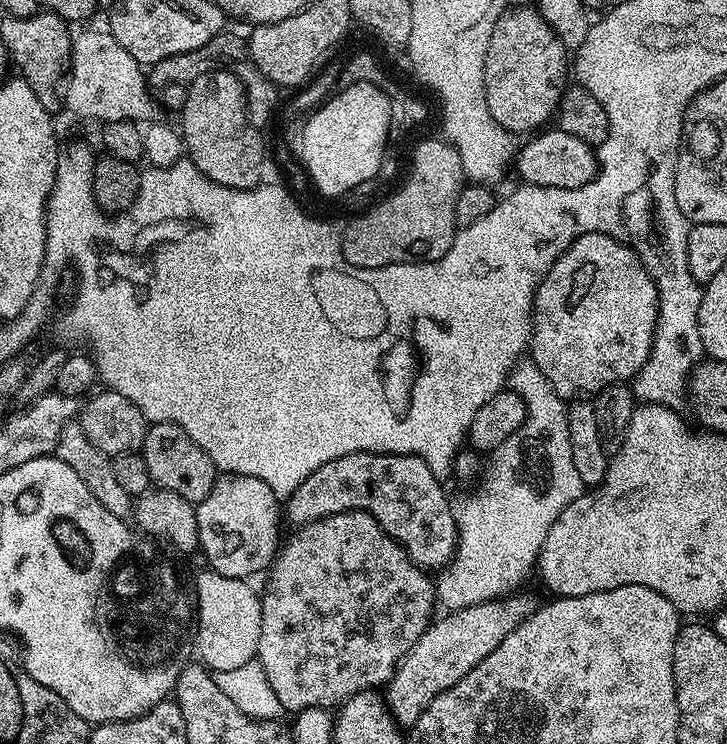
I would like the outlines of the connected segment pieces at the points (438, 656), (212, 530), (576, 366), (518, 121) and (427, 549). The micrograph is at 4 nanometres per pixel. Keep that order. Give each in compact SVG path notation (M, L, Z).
M509 594L498 600L487 600L457 612L448 612L441 620L436 618L429 623L418 642L414 642L412 649L402 657L386 685L386 707L397 725L416 724L426 706L430 706L438 694L450 690L450 686L466 678L466 674L470 674L470 670L478 666L486 654L491 654L502 638L506 638L506 634L510 634L536 611L537 601L532 601L528 596L521 600L514 597Z
M233 472L221 475L214 482L210 494L195 505L197 518L197 538L199 540L199 551L204 552L208 559L207 567L218 574L226 575L227 578L243 580L252 578L255 572L263 573L271 565L278 549L282 544L280 536L280 520L282 524L282 504L266 486L262 478L254 478L246 474L234 474Z
M587 232L557 258L536 288L532 303L530 359L542 374L546 374L561 398L587 397L611 384L631 381L640 373L652 353L659 315L658 289L648 267L640 261L637 249L629 248L612 236Z
M521 6L505 12L496 23L484 63L484 93L490 118L507 132L535 133L549 123L551 116L553 119L569 80L569 49L561 44L539 11Z
M355 452L318 466L318 470L314 470L310 478L306 478L306 482L302 482L302 486L298 486L298 490L294 490L294 494L287 497L286 520L292 526L303 526L326 518L331 512L370 512L380 523L382 530L386 530L386 534L390 534L408 551L408 556L414 563L425 570L439 570L448 566L456 552L456 513L453 505L448 505L444 487L438 478L434 478L434 474L430 474L430 466L426 466L420 456Z

